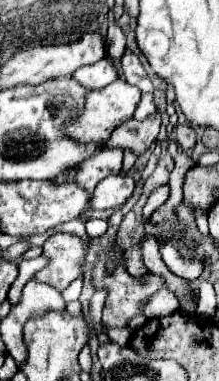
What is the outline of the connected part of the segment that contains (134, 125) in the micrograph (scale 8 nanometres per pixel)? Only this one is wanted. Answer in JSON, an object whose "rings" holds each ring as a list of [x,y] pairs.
{"rings":[[[160,115],[144,121],[130,119],[110,135],[106,147],[130,149],[134,155],[142,155],[158,139],[158,131],[160,131]]]}

